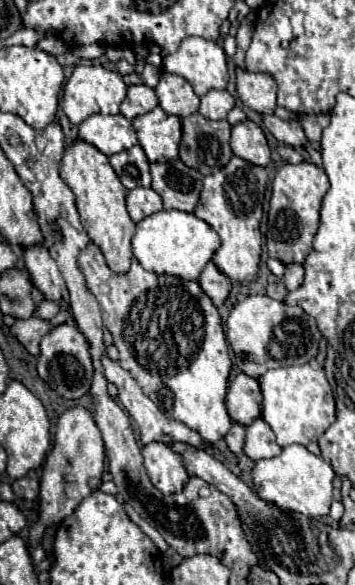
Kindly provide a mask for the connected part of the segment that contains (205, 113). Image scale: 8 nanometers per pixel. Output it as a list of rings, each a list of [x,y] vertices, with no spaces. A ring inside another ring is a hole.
[[[208,91],[200,99],[200,115],[212,121],[222,121],[226,119],[228,111],[234,107],[234,97],[228,91]]]

